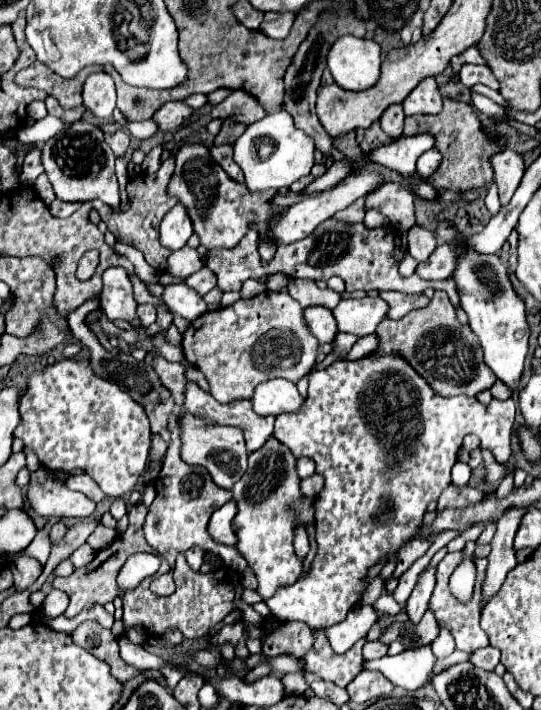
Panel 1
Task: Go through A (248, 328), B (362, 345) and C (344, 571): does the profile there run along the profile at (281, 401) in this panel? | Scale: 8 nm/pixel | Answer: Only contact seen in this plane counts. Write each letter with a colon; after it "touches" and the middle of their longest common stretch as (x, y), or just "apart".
A: touches (270, 379)
B: apart
C: touches (293, 412)

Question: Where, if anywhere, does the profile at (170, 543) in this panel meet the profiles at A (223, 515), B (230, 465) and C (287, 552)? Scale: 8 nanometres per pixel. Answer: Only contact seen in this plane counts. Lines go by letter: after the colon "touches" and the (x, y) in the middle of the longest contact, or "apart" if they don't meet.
A: touches (207, 530)
B: touches (194, 463)
C: touches (241, 555)

